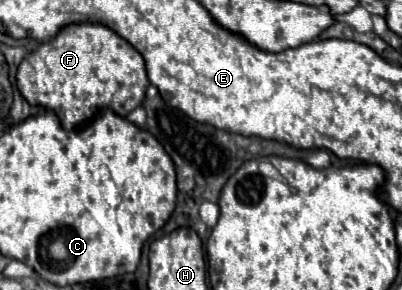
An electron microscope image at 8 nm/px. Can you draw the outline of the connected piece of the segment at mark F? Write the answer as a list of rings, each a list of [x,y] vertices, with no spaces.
[[[80,22],[64,26],[52,40],[30,52],[18,66],[16,84],[30,106],[52,110],[62,126],[70,130],[72,126],[90,120],[94,112],[104,106],[114,106],[118,116],[126,116],[142,104],[150,82],[144,58],[130,42],[108,26]]]

